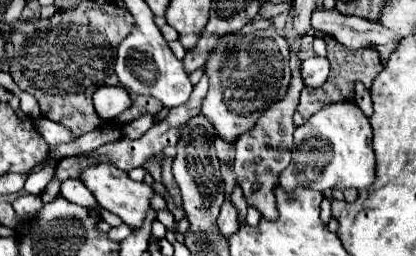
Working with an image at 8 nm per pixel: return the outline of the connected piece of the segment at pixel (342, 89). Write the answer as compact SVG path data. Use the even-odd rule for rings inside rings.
M325 36L325 44L327 44L327 58L331 62L331 72L329 72L329 78L323 84L323 88L317 88L317 90L305 88L301 92L297 112L305 120L309 120L315 112L319 112L321 108L325 108L329 104L337 104L341 100L351 100L353 94L355 94L355 90L353 90L355 82L371 82L383 70L383 64L379 60L379 52L373 46L363 46L363 48L357 48L357 50L351 50L331 36Z

